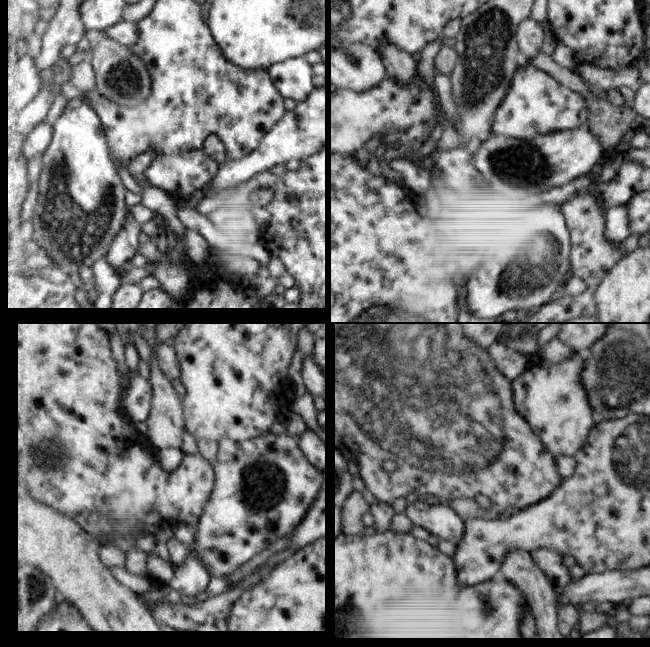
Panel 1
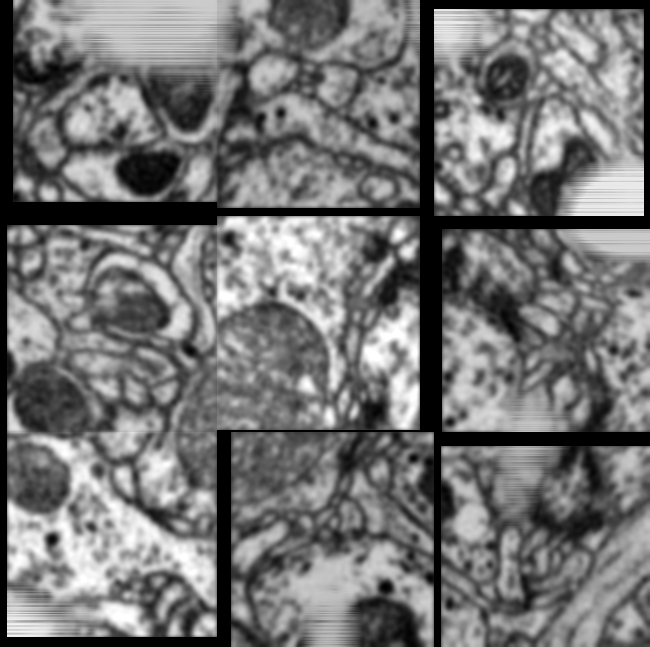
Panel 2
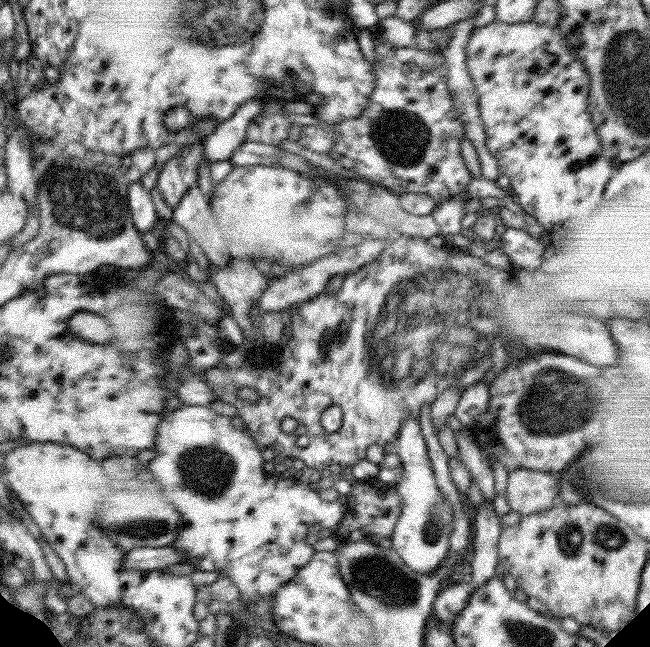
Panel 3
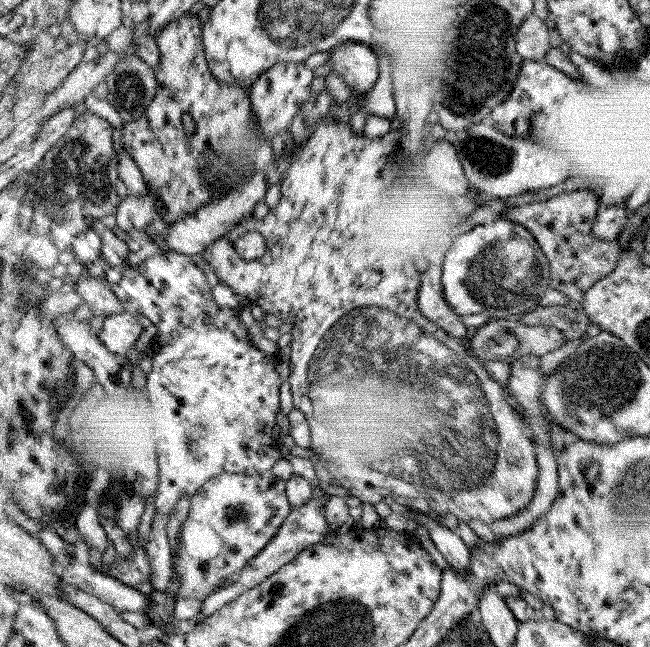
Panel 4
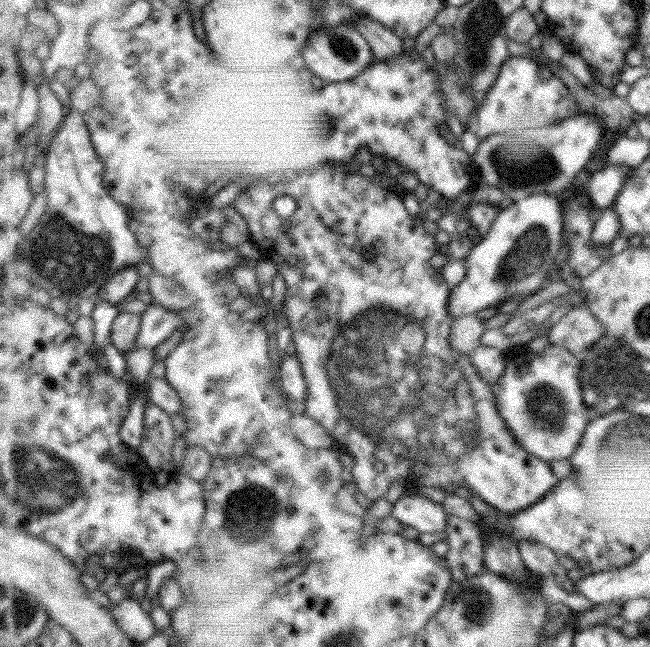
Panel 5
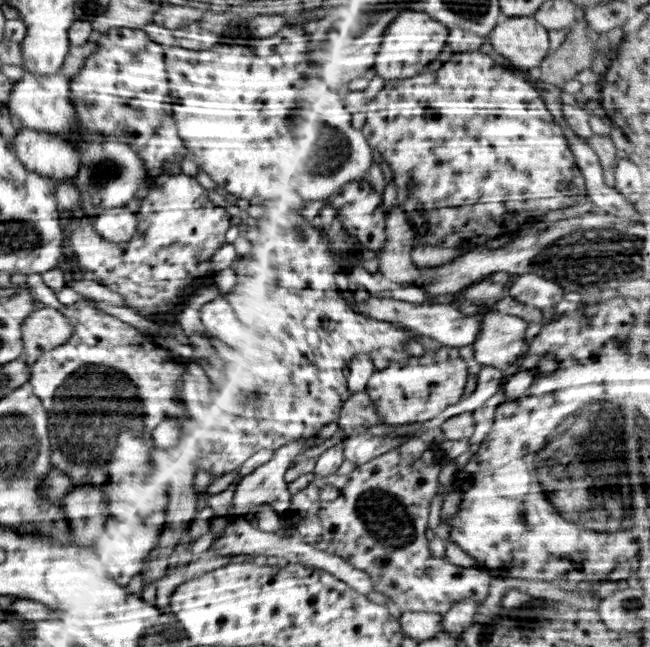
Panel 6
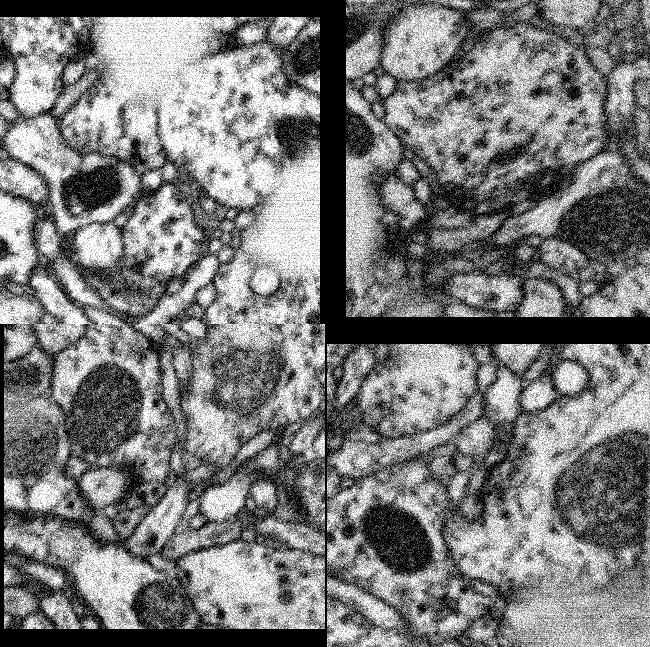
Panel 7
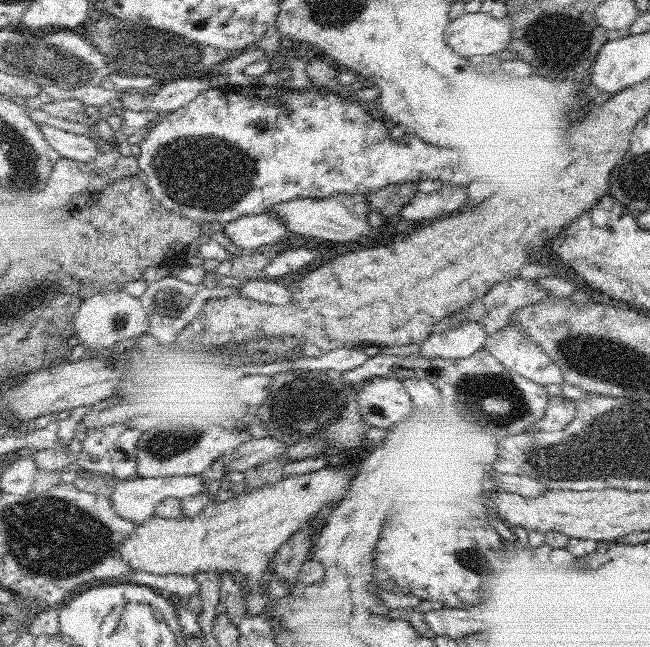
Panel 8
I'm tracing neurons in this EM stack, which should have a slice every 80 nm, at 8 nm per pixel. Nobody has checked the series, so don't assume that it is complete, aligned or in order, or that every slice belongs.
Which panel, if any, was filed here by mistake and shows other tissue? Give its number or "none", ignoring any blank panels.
8

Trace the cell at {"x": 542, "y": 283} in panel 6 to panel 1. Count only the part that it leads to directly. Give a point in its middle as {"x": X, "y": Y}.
{"x": 127, "y": 245}

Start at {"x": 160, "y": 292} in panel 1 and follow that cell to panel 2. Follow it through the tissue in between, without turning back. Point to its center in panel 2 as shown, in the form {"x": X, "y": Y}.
{"x": 547, "y": 325}

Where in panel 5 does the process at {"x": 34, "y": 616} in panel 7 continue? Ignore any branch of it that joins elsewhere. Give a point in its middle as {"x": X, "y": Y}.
{"x": 603, "y": 646}

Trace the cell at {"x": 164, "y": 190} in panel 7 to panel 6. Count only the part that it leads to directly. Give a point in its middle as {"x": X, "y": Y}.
{"x": 162, "y": 264}

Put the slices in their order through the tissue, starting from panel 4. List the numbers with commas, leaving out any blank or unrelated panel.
4, 2, 1, 5, 3, 7, 6

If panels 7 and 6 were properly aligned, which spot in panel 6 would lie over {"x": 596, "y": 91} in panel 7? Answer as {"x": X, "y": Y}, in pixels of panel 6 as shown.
{"x": 553, "y": 128}

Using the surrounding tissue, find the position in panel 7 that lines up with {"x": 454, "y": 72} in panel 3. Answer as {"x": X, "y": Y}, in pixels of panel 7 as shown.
{"x": 416, "y": 628}

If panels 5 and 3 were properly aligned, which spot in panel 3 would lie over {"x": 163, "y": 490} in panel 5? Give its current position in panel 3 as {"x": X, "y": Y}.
{"x": 312, "y": 91}

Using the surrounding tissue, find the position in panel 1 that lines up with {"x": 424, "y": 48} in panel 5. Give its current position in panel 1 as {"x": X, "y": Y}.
{"x": 433, "y": 55}

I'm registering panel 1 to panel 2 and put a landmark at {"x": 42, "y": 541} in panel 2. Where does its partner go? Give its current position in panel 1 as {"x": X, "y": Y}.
{"x": 649, "y": 515}

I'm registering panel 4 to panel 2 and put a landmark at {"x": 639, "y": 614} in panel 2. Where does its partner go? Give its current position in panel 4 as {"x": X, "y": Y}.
{"x": 23, "y": 631}

